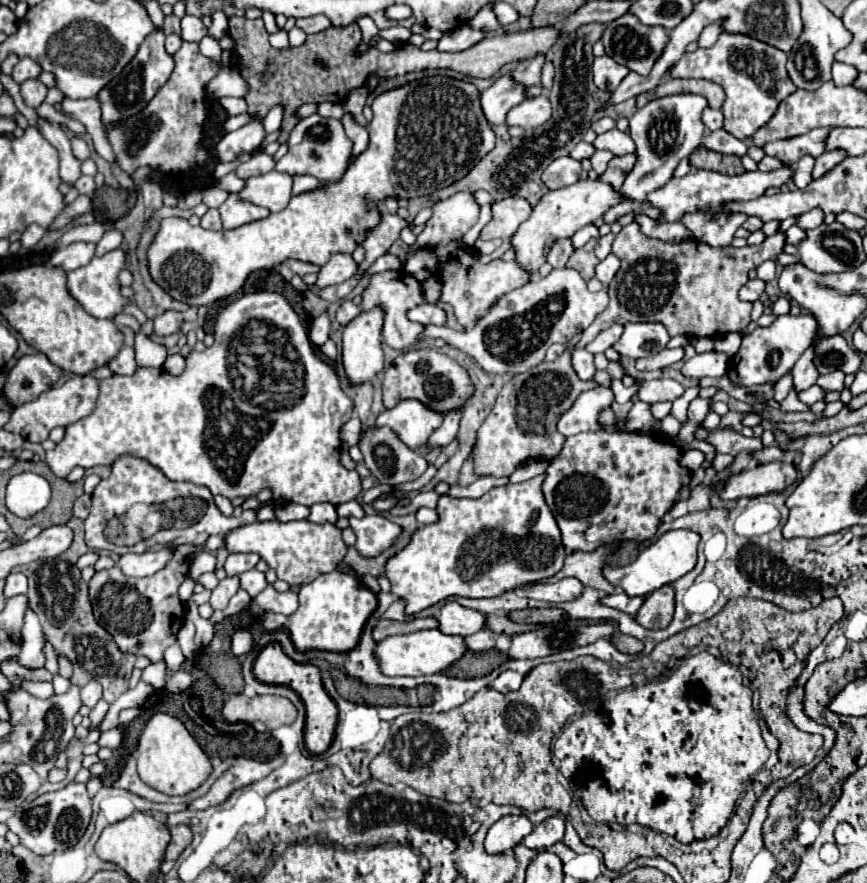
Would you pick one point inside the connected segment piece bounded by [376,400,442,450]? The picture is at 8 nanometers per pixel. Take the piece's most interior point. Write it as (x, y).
(410, 421)

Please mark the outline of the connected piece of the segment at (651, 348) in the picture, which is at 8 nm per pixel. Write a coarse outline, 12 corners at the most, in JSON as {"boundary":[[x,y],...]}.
{"boundary":[[658,322],[626,324],[612,346],[620,356],[644,358],[666,348]]}

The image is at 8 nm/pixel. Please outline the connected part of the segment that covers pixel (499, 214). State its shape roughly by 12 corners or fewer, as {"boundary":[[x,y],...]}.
{"boundary":[[524,198],[494,202],[480,240],[512,236],[532,206]]}

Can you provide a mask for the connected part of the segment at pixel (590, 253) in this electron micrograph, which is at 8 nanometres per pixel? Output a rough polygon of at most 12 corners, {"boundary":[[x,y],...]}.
{"boundary":[[596,238],[578,248],[568,260],[582,278],[590,280],[598,258],[594,256]]}

